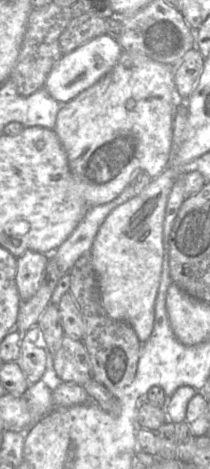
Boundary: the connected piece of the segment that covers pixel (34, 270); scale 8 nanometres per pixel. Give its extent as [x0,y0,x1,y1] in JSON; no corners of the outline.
[16,250,49,302]

